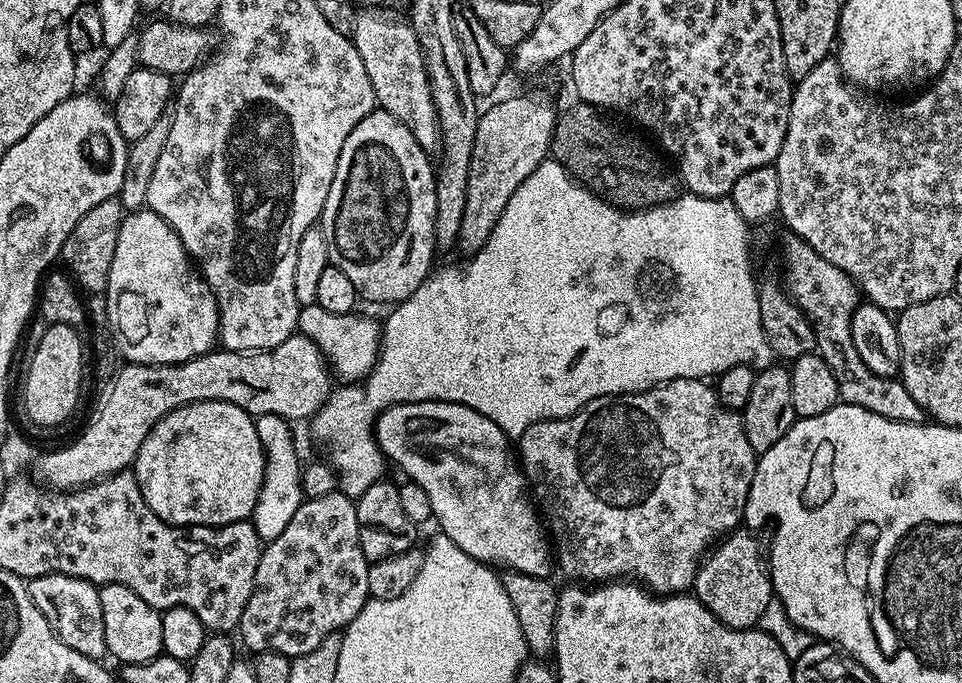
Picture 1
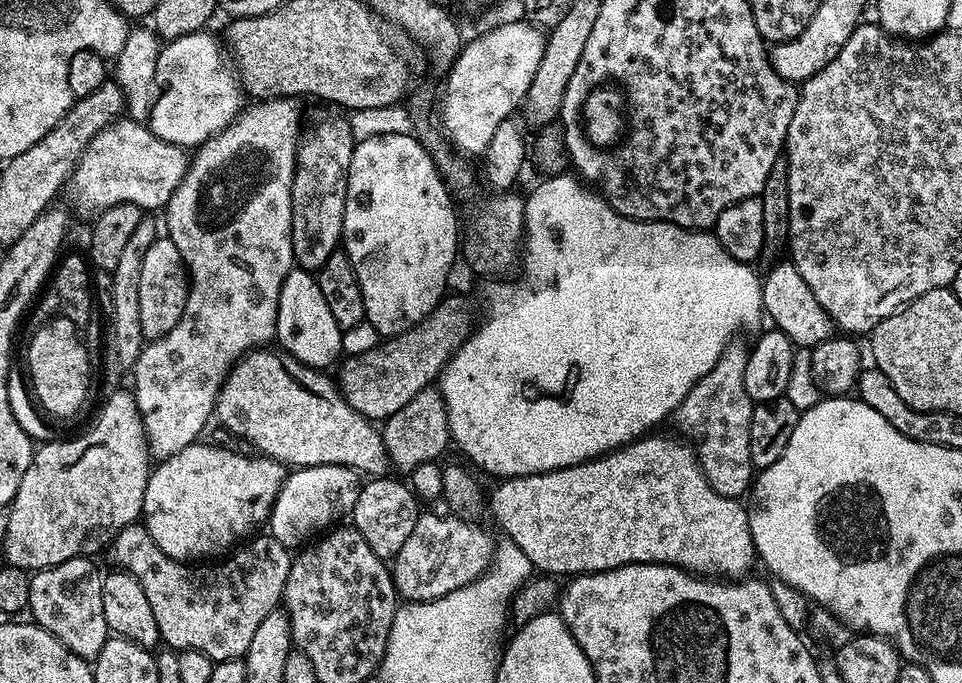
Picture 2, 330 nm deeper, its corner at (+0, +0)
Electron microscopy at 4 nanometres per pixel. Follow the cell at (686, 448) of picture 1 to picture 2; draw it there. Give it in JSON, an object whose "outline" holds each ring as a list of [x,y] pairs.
{"outline":[[[740,338],[728,343],[717,364],[692,388],[678,409],[678,417],[696,432],[700,439],[698,455],[704,475],[710,486],[723,496],[740,498],[754,483],[754,469],[750,458],[750,418],[754,402],[746,394],[746,364],[750,353],[749,345]]]}

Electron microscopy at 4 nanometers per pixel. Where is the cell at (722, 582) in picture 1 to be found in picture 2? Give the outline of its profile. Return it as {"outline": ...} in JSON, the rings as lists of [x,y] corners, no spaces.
{"outline":[[[648,434],[637,438],[631,444],[617,448],[605,455],[597,456],[594,460],[586,460],[583,464],[571,464],[568,468],[555,468],[553,472],[539,472],[533,476],[513,476],[499,481],[500,484],[492,492],[492,516],[504,527],[504,532],[511,543],[517,544],[526,554],[533,569],[553,577],[575,577],[577,574],[589,572],[608,572],[611,568],[621,568],[623,564],[671,564],[678,568],[689,570],[694,574],[707,574],[712,578],[732,578],[744,574],[751,566],[752,560],[757,559],[756,547],[752,545],[752,535],[748,525],[749,509],[740,505],[739,499],[723,496],[710,486],[707,476],[701,467],[699,455],[688,444],[675,440],[672,436],[656,436]]]}

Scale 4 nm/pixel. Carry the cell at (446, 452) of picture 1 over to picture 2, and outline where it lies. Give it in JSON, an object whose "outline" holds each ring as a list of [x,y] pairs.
{"outline":[[[203,442],[186,446],[178,454],[161,459],[157,464],[160,465],[151,469],[144,491],[142,523],[150,538],[154,538],[158,550],[181,562],[208,562],[223,557],[233,546],[251,537],[257,531],[255,528],[269,519],[272,503],[286,475],[285,465],[266,456],[235,456],[220,448],[207,448]]]}

